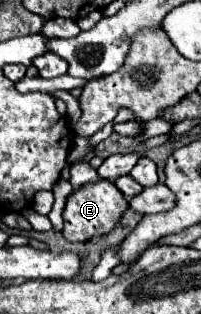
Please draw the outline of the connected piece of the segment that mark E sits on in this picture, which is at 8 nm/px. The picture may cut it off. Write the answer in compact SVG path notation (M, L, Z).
M99 179L97 183L83 185L77 191L73 191L65 203L63 237L67 241L89 241L93 237L103 237L119 223L127 207L129 207L127 197L123 197L123 193L119 193L119 189L111 181Z

